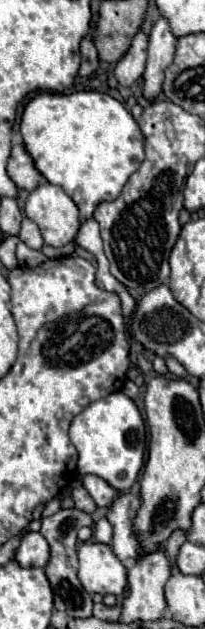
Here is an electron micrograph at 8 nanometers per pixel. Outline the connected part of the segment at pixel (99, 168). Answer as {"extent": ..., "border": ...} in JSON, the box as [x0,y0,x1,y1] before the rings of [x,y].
{"extent":[20,91,144,219],"border":[[[100,91],[34,95],[24,105],[20,135],[38,173],[74,199],[82,219],[90,217],[98,203],[114,201],[144,159],[144,141],[138,123],[120,101]]]}

